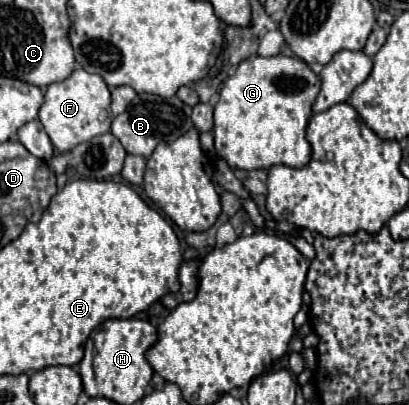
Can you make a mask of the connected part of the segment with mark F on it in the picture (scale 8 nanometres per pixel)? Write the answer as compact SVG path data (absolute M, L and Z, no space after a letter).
M75 68L67 80L47 86L45 102L39 108L39 120L45 132L49 134L51 144L59 152L71 152L77 144L83 144L99 134L109 132L113 120L109 104L111 104L111 96L105 80L97 74L85 72L83 68Z

